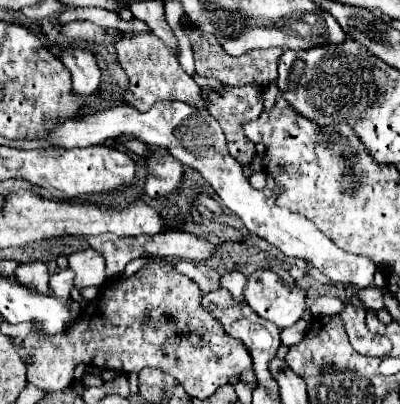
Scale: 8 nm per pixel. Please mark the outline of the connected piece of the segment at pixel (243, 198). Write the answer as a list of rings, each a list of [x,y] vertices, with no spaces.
[[[157,101],[147,113],[141,113],[125,103],[119,107],[93,113],[83,119],[75,117],[59,125],[45,123],[45,129],[49,131],[47,139],[53,141],[55,147],[63,147],[63,149],[101,145],[107,139],[115,139],[121,135],[139,139],[151,147],[167,149],[175,159],[179,159],[183,165],[193,167],[205,177],[205,181],[209,181],[209,185],[221,197],[223,205],[240,217],[251,235],[269,241],[289,257],[305,259],[335,283],[353,285],[359,289],[373,285],[377,263],[373,263],[369,257],[363,255],[345,253],[343,249],[333,245],[309,219],[285,207],[279,207],[271,197],[271,189],[257,191],[249,185],[247,177],[243,175],[241,163],[237,163],[237,159],[233,159],[233,155],[227,151],[225,135],[219,123],[209,115],[207,109],[189,107],[187,103],[181,101]]]

